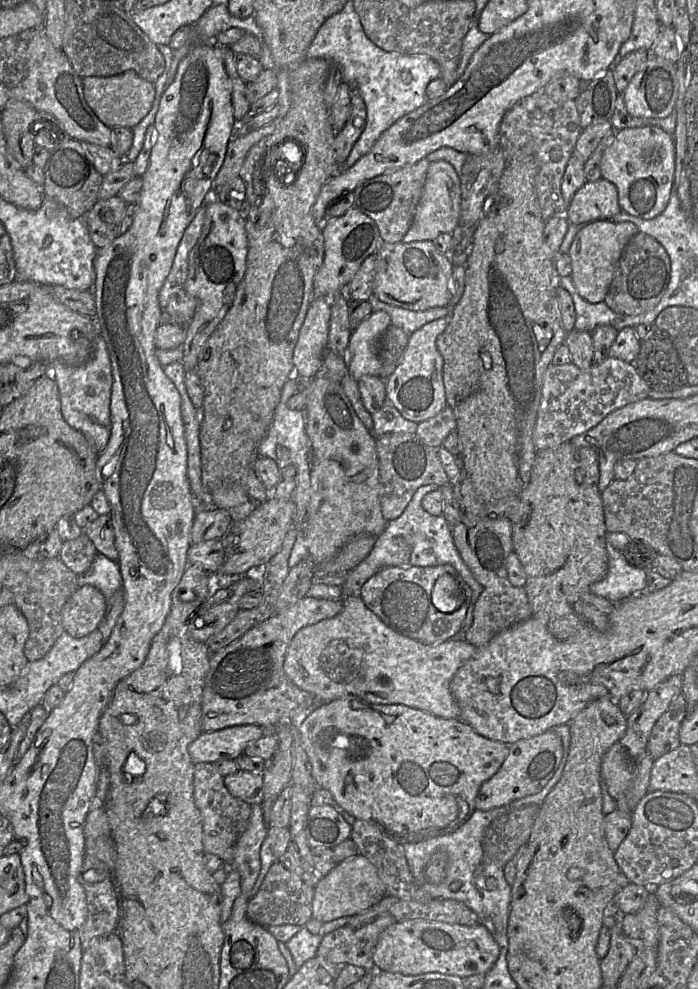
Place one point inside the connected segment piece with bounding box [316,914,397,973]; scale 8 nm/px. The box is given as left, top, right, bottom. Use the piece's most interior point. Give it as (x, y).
(345, 945)

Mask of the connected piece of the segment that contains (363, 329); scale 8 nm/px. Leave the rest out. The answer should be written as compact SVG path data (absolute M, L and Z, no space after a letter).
M372 311L351 333L346 352L348 374L355 380L362 376L379 376L379 340L391 325L390 316L385 311Z

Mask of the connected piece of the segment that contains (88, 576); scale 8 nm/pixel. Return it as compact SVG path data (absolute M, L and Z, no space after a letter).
M96 554L90 569L78 575L78 586L92 585L109 599L122 588L122 577L117 561L110 560L102 554Z

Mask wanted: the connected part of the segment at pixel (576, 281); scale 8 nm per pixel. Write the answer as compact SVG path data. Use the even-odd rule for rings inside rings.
M598 220L583 226L575 235L567 254L571 259L570 277L579 295L590 303L602 302L607 294L616 264L629 240L638 233L631 222Z

